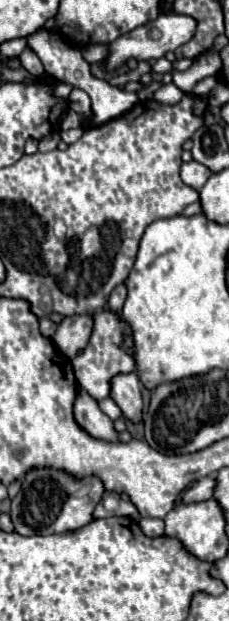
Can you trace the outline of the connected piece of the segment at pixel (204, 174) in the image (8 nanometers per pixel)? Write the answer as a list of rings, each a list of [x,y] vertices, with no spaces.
[[[195,160],[181,164],[181,180],[183,180],[187,186],[195,188],[195,190],[201,190],[201,186],[207,182],[209,176],[211,176],[211,170],[205,168],[205,166],[201,166],[201,164],[195,162]]]

